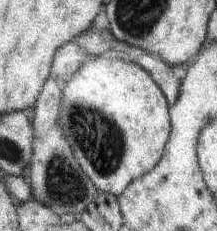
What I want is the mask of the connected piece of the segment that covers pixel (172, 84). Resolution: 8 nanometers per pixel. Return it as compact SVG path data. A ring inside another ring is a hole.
M144 52L132 63L140 66L152 78L156 87L165 97L168 106L176 101L179 92L179 79L174 76L172 67L148 52Z

